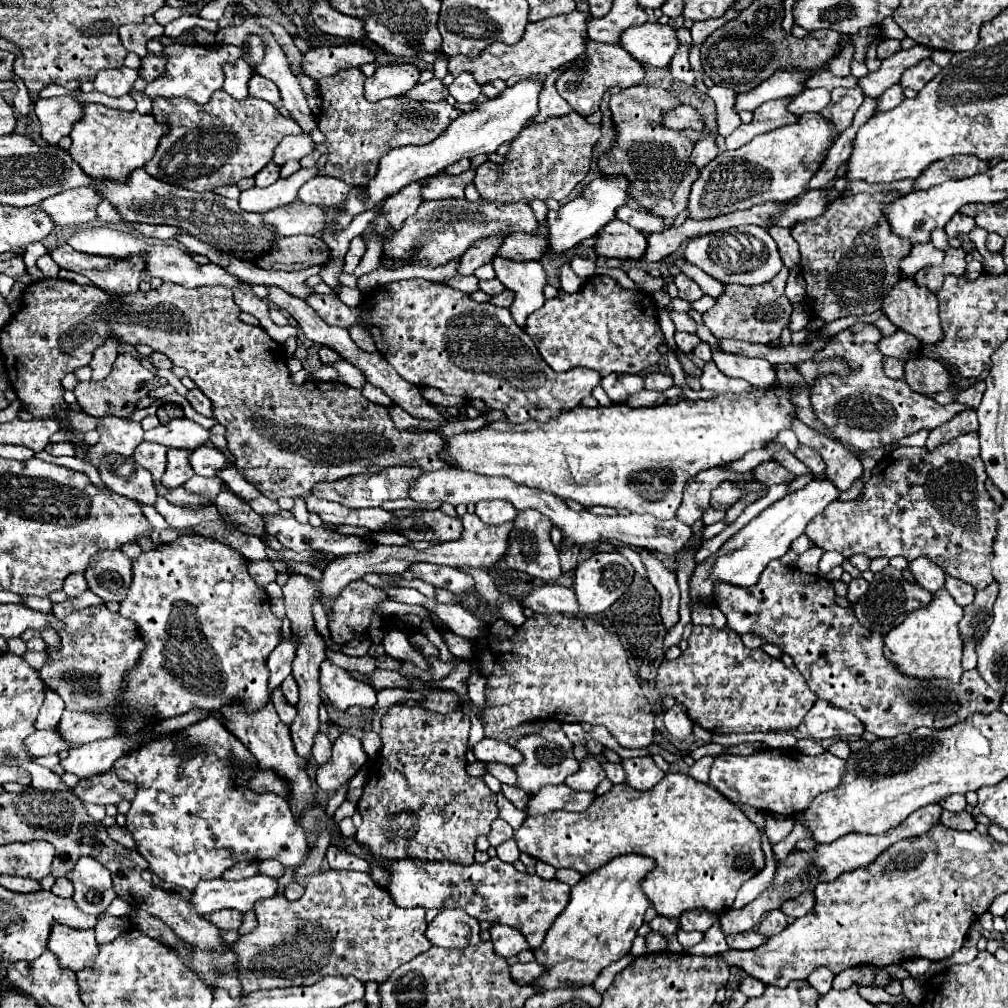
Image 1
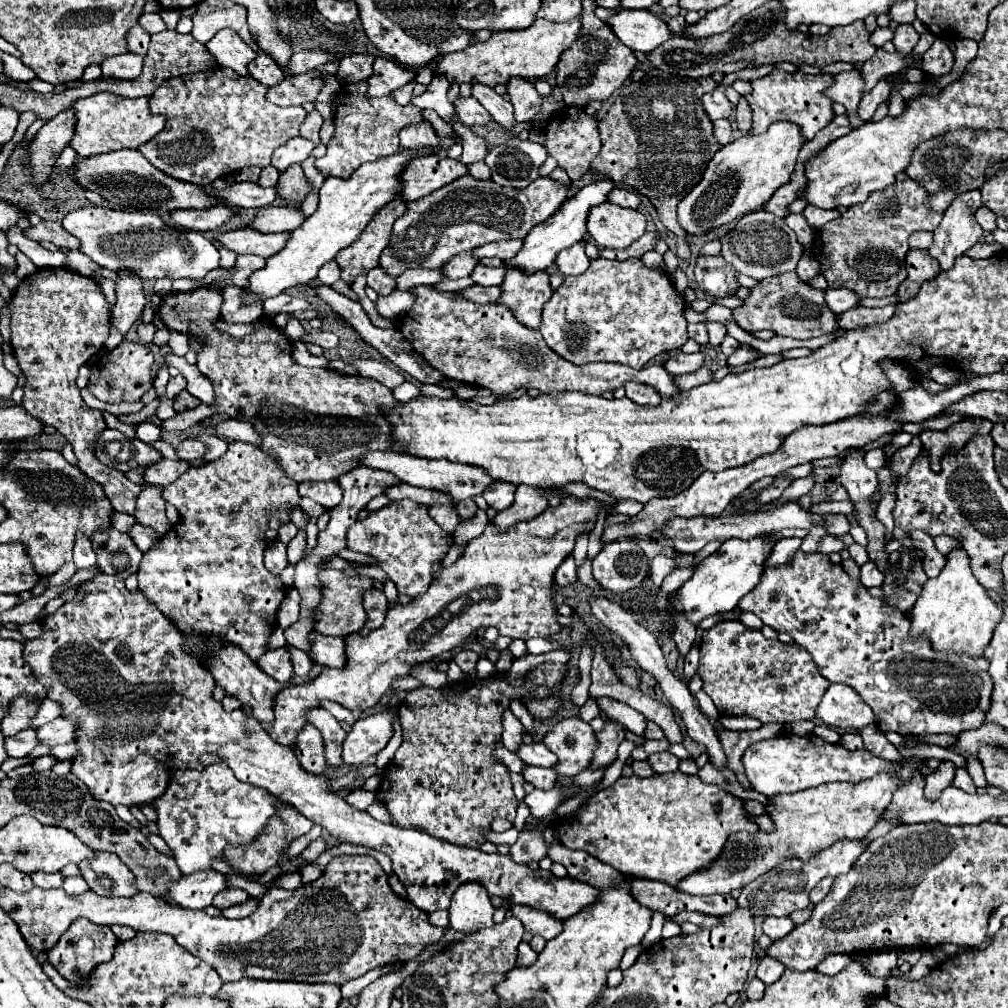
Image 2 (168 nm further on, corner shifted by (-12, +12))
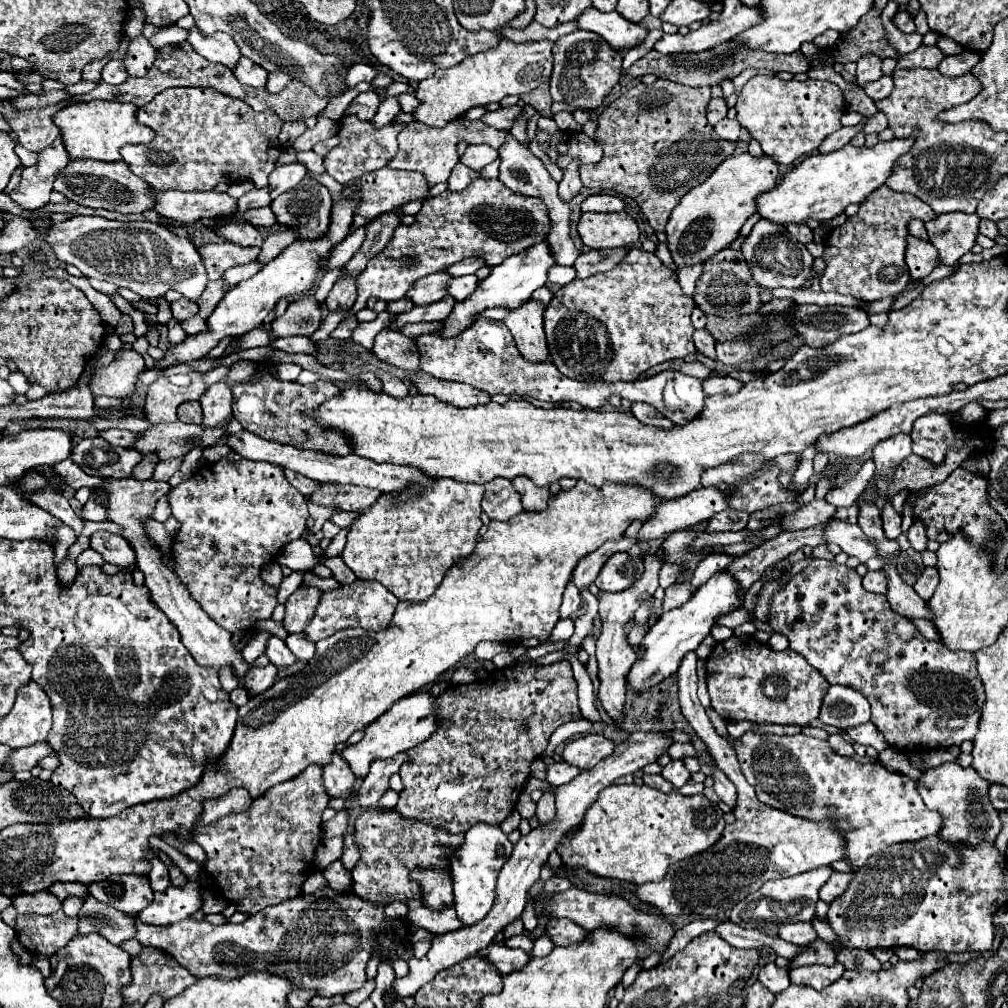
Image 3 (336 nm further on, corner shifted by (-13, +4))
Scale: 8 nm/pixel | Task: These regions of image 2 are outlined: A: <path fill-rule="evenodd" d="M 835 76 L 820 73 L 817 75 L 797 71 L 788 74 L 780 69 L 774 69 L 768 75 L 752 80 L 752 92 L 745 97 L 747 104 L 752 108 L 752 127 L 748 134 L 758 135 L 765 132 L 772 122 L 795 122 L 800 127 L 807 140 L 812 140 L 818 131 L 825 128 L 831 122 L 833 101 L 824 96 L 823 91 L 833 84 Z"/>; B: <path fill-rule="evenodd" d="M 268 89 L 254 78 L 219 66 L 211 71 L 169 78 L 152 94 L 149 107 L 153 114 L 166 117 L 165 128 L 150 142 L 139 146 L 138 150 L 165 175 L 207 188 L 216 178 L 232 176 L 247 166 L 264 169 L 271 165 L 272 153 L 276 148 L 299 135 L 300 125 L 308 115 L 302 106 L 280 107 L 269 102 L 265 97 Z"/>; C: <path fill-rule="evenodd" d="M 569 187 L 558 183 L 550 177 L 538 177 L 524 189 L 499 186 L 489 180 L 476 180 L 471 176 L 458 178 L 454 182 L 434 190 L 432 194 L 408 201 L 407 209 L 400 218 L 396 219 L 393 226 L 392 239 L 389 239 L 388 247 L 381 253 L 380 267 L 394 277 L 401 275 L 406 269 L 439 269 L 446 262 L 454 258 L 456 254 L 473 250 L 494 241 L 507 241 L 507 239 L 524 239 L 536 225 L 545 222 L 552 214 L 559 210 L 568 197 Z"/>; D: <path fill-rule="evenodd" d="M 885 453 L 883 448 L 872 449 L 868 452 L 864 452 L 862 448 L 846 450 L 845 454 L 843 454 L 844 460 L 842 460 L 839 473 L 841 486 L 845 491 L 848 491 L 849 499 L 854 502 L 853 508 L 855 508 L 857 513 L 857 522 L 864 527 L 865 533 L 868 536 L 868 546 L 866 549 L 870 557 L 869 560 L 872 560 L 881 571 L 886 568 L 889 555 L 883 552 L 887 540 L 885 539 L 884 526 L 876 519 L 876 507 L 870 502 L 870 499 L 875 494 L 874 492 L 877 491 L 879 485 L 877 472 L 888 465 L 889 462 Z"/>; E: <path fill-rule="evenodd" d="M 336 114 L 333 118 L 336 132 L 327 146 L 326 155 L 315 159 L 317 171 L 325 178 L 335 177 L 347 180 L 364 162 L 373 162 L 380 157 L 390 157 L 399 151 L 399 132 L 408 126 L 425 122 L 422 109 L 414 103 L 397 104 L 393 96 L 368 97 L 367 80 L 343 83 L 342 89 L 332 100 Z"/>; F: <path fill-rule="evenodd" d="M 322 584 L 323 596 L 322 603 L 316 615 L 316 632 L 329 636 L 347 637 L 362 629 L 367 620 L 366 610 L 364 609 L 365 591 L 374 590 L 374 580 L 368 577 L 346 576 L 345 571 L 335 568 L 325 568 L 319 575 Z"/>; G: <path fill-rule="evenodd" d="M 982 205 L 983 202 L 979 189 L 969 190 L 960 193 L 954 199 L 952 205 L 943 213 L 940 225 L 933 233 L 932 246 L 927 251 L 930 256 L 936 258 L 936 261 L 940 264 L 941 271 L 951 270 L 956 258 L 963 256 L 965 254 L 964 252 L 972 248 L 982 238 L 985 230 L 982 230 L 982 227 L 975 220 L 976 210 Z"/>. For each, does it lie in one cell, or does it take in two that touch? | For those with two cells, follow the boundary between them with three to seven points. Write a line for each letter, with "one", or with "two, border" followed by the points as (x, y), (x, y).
A: one
B: one
C: one
D: two, border (866, 452), (863, 460), (876, 473)
E: one
F: one
G: one

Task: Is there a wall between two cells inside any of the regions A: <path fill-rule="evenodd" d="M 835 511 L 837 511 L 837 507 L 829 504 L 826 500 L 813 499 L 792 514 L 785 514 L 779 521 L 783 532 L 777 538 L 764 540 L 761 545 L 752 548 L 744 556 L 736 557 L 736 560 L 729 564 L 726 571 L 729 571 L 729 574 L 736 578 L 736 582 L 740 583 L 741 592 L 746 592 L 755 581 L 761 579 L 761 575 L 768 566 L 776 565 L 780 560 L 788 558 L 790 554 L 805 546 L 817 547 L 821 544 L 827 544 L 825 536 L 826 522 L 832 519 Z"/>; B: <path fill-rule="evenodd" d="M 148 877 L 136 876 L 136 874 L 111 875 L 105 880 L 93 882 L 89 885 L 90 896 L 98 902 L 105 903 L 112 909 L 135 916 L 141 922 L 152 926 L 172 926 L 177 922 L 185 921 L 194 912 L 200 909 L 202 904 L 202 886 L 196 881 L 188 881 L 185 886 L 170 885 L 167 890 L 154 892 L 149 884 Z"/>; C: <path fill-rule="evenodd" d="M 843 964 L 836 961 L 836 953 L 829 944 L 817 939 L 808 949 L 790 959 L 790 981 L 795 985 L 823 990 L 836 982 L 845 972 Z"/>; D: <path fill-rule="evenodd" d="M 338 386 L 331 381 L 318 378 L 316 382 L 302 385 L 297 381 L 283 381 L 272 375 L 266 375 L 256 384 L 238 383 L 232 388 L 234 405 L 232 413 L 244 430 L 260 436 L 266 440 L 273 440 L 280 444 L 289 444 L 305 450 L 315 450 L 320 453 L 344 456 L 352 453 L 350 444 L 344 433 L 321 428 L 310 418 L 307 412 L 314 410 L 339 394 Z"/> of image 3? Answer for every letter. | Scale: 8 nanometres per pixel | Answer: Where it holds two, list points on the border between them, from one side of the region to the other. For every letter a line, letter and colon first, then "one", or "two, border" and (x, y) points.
A: two, border (825, 523), (816, 523), (809, 527), (783, 531)
B: two, border (154, 892), (153, 899), (134, 915)
C: two, border (836, 963), (831, 965), (802, 965), (789, 969)
D: one

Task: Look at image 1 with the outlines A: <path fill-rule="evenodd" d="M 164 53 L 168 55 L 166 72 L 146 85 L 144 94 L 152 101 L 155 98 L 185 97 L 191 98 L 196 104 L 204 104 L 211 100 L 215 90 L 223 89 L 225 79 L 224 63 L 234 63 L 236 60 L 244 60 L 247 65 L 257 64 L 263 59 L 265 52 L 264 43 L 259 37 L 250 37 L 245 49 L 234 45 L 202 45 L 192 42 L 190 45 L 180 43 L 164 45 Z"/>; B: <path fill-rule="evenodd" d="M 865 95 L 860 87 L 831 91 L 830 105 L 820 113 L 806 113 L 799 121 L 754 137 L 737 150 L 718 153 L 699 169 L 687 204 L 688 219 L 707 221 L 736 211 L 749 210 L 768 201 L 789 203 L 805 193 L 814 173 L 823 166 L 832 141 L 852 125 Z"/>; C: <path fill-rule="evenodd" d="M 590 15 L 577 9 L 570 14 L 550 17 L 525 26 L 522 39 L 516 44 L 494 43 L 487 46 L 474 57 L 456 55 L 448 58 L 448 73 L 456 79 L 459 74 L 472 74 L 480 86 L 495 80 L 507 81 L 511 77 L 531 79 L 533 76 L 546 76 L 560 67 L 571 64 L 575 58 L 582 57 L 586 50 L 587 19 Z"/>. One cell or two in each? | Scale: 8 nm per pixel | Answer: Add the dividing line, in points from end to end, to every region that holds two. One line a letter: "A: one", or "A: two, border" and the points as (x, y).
A: one
B: two, border (820, 113), (832, 125), (830, 133), (832, 140)
C: one

